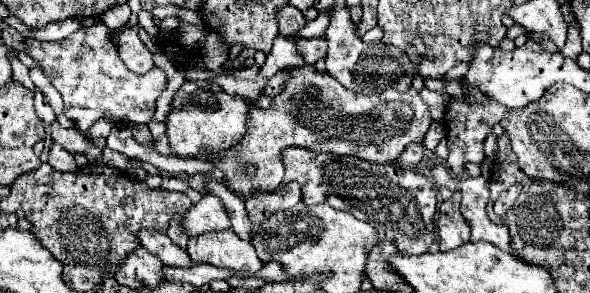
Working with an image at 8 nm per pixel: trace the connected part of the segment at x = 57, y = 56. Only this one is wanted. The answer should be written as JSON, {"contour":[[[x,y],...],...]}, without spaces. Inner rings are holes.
{"contour":[[[97,22],[89,28],[81,26],[61,42],[39,42],[33,38],[25,38],[23,42],[25,52],[41,64],[45,76],[63,96],[65,116],[81,132],[101,118],[107,118],[113,124],[149,124],[155,112],[155,102],[167,88],[167,76],[159,68],[153,68],[147,76],[125,68],[117,52],[117,38],[127,29],[123,26],[111,30]]]}

